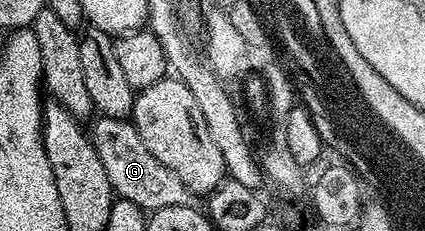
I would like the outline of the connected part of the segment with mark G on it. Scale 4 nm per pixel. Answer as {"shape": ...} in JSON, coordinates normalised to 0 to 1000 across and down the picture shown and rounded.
{"shape":[[[235,502],[224,519],[221,554],[212,563],[212,602],[240,688],[240,719],[249,732],[275,853],[315,874],[341,918],[391,905],[395,892],[468,896],[468,844],[445,823],[414,745],[393,732],[355,667],[318,537],[299,515],[264,515],[256,502]]]}

